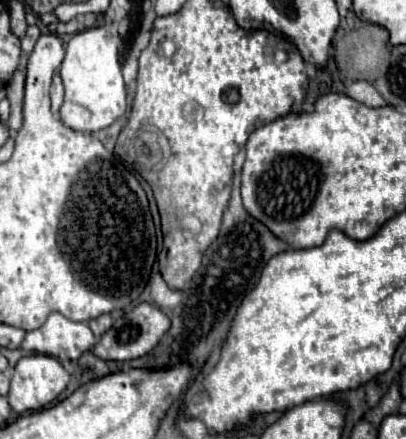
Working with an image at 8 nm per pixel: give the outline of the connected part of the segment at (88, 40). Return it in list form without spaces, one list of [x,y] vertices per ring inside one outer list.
[[[103,26],[79,32],[71,38],[61,64],[61,78],[65,86],[65,102],[61,106],[61,122],[75,130],[93,134],[117,122],[127,110],[125,82],[119,64],[119,32],[117,26]]]

